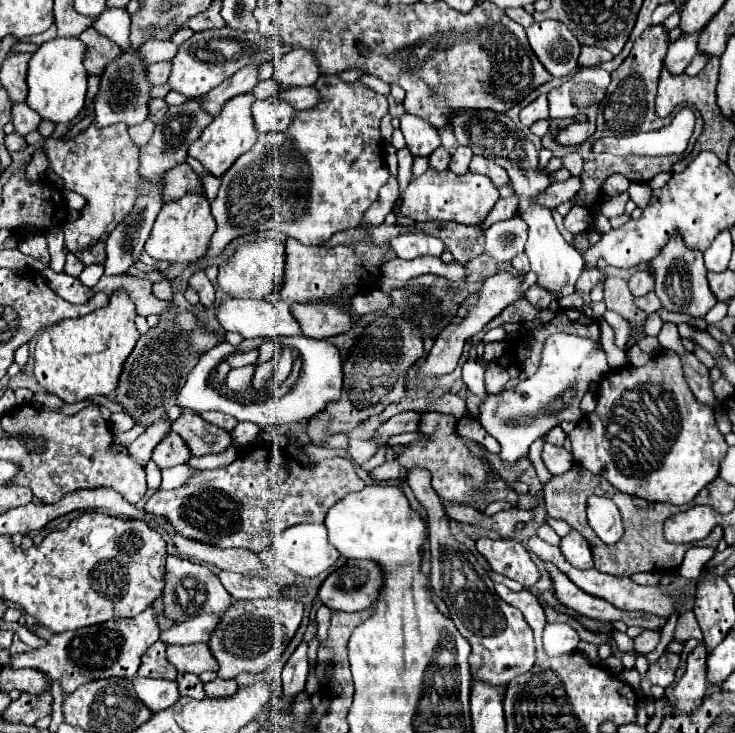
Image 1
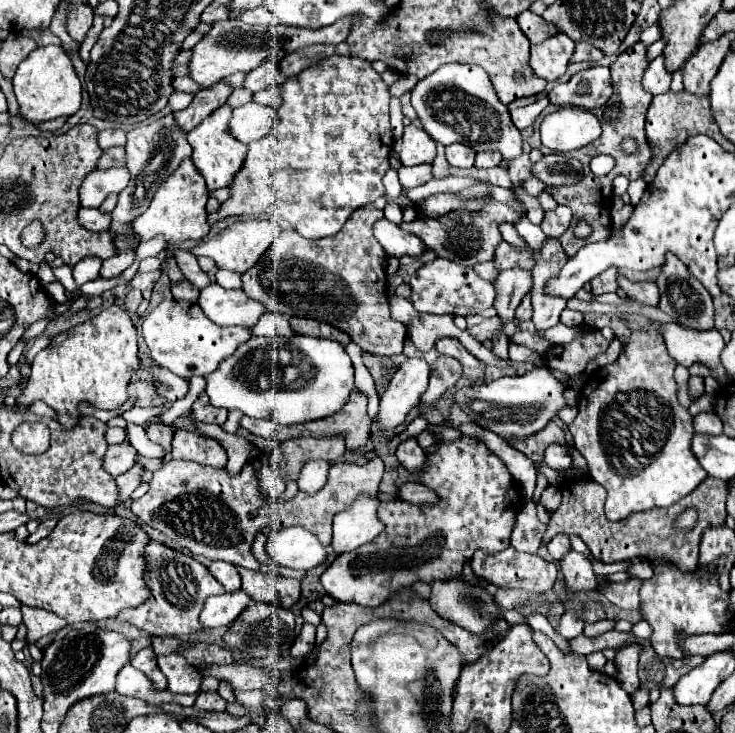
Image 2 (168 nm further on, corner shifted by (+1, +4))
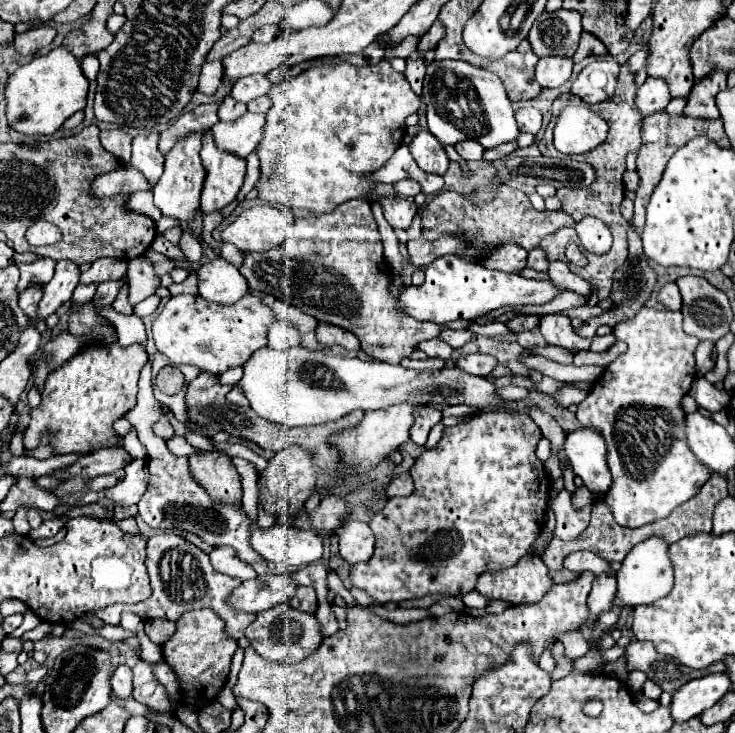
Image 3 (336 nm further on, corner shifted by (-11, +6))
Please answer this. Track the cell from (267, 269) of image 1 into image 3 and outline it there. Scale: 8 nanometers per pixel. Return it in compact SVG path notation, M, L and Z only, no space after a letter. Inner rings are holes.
M256 205L244 209L238 219L222 231L222 241L232 243L246 253L268 251L286 239L292 225L294 215L288 207Z

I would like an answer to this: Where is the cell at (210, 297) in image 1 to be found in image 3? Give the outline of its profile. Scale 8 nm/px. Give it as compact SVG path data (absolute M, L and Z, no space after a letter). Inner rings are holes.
M182 231L182 237L180 237L178 247L182 249L182 253L184 253L184 257L186 257L188 261L200 263L200 257L202 257L202 247L200 247L198 239L196 239L190 231Z

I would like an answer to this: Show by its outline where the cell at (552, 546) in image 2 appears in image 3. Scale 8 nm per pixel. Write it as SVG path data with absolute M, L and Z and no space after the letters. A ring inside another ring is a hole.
M580 551L580 553L572 553L566 561L564 561L564 567L568 569L568 571L572 571L572 573L584 573L584 571L590 571L590 573L594 573L594 575L600 575L600 573L604 573L604 571L608 571L610 569L610 565L604 561L604 559L600 559L596 553L592 553L592 551Z

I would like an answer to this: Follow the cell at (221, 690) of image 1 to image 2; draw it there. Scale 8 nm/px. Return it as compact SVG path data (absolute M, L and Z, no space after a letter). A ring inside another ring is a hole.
M200 691L194 707L202 709L202 711L224 711L228 707L228 703L226 703L226 699L222 699L218 695L218 691Z

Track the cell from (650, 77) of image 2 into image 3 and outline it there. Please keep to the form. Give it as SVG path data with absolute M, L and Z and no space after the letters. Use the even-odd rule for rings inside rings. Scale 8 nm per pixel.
M648 77L646 83L636 91L636 107L638 111L648 117L652 113L662 111L672 97L668 97L668 85L660 81L658 77Z

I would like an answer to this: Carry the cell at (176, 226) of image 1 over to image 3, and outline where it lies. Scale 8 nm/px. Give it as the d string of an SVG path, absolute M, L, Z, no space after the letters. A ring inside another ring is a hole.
M188 133L182 137L168 153L164 161L164 173L160 181L154 185L154 203L156 207L170 217L190 221L194 211L200 207L200 189L204 183L204 167L200 161L200 147L202 147L202 133Z

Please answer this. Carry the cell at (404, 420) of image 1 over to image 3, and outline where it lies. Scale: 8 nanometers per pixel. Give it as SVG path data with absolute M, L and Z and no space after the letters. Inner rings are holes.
M466 355L456 365L472 375L490 375L498 365L498 359L492 355Z

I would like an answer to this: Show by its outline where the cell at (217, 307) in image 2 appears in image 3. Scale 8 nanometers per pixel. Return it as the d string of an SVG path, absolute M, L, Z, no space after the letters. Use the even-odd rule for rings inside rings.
M224 257L202 263L194 271L198 277L198 295L206 301L232 305L232 301L238 301L248 291L244 277Z

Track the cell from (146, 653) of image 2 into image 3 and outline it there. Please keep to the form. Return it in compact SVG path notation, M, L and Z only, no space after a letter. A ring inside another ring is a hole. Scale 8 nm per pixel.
M140 659L132 671L134 671L132 697L138 703L144 703L150 709L150 713L168 713L170 701L168 701L166 689L154 679L152 665L148 661Z

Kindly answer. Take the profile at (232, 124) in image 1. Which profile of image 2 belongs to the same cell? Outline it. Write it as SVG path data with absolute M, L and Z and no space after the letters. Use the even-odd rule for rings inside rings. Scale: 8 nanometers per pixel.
M222 105L206 121L202 121L198 127L194 127L188 133L188 143L194 149L192 161L194 161L196 169L202 173L202 177L206 179L208 191L218 189L218 187L228 187L228 183L232 181L232 175L236 175L236 171L240 169L240 163L244 161L244 155L248 151L248 145L240 143L230 133L230 119L232 119L232 107Z

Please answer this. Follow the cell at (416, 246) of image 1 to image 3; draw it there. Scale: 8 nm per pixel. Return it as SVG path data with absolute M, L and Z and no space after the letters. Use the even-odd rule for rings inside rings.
M386 195L386 197L378 197L376 199L384 211L384 217L388 219L388 223L392 227L400 227L400 229L406 229L416 211L418 211L418 205L416 201L412 199L402 199L402 197L396 197L396 195Z

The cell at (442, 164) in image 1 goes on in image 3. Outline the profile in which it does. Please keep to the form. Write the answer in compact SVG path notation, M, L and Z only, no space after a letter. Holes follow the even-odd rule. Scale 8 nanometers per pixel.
M412 179L398 181L398 183L394 183L392 187L394 187L396 195L400 195L400 197L414 197L414 195L420 193L420 185L418 185L416 181L412 181Z

